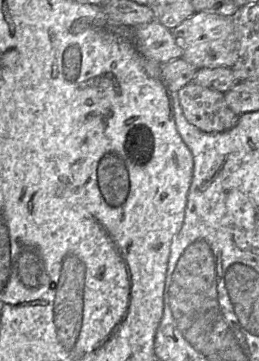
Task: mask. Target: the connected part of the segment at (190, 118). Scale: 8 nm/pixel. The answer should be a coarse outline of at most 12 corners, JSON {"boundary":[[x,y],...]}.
{"boundary":[[189,83],[178,95],[187,121],[205,133],[238,123],[220,91]]}

